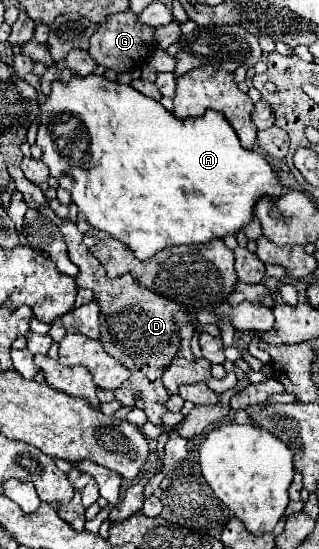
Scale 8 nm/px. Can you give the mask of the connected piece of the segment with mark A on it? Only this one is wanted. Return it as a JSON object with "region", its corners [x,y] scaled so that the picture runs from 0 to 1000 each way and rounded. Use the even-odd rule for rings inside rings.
{"region":[[[317,137],[229,140],[210,155],[166,151],[154,180],[129,191],[116,264],[135,271],[135,297],[185,337],[223,352],[273,406],[392,443],[429,472],[467,472],[536,446],[655,443],[749,424],[799,395],[799,373],[818,359],[875,362],[887,348],[862,308],[818,279],[755,268],[737,235],[699,206],[655,199],[636,213],[549,217],[498,184],[429,169],[411,155],[335,148]],[[241,224],[273,239],[273,279],[248,260],[223,260],[204,271],[179,268],[179,253],[229,246]]]}

